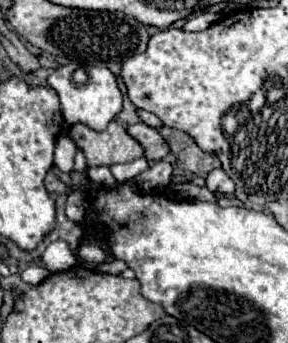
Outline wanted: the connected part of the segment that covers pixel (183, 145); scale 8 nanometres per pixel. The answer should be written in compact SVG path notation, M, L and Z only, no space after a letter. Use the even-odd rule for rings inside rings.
M165 126L159 130L159 134L167 140L167 144L171 146L171 152L177 156L179 168L189 170L197 176L207 176L211 170L221 166L221 160L217 158L217 154L201 150L187 132Z

